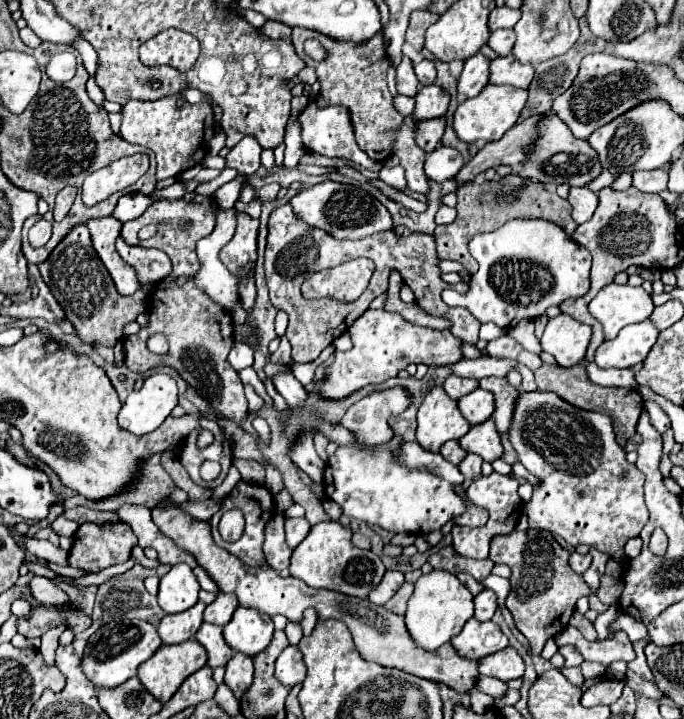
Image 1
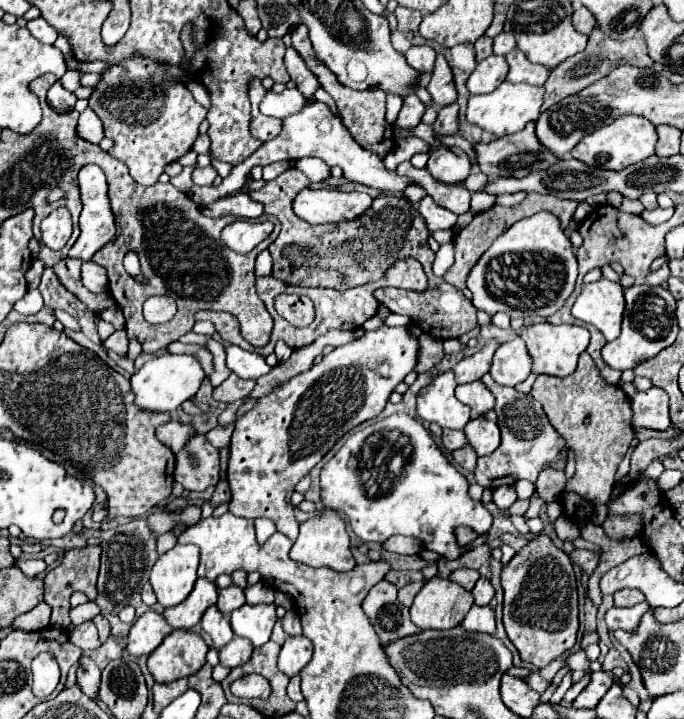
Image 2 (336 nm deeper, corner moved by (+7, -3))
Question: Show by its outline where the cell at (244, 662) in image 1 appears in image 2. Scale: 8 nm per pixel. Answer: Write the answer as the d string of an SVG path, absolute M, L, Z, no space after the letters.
M235 637L229 645L225 645L219 651L219 659L221 659L221 665L225 665L229 669L235 669L235 667L245 665L249 661L251 653L253 653L253 645L247 639Z

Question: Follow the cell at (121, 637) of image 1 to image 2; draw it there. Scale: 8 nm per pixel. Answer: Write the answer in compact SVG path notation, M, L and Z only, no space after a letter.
M149 611L145 615L141 615L133 627L129 629L127 635L127 645L125 651L133 657L141 657L141 655L149 655L153 653L161 641L165 639L165 635L169 635L173 629L171 625L165 621L163 615Z

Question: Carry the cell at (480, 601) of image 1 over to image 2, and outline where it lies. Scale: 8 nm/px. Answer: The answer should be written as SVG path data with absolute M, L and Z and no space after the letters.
M481 577L481 579L475 583L475 587L473 587L471 593L473 593L473 597L475 597L475 605L489 605L489 601L491 601L493 595L495 595L495 589L491 587L489 579Z

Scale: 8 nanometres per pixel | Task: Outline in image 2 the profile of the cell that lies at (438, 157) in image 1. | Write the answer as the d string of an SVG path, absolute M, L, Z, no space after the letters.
M435 149L425 167L433 179L441 183L461 183L467 179L471 161L465 153L457 153L453 149Z

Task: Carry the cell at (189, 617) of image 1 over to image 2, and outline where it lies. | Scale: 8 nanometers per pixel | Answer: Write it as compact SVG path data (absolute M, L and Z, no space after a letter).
M197 579L193 591L189 593L189 597L175 605L175 607L167 607L163 617L167 619L167 623L173 629L193 629L199 619L203 617L203 613L207 611L207 607L215 605L217 601L217 587L215 583L207 581L207 579Z

